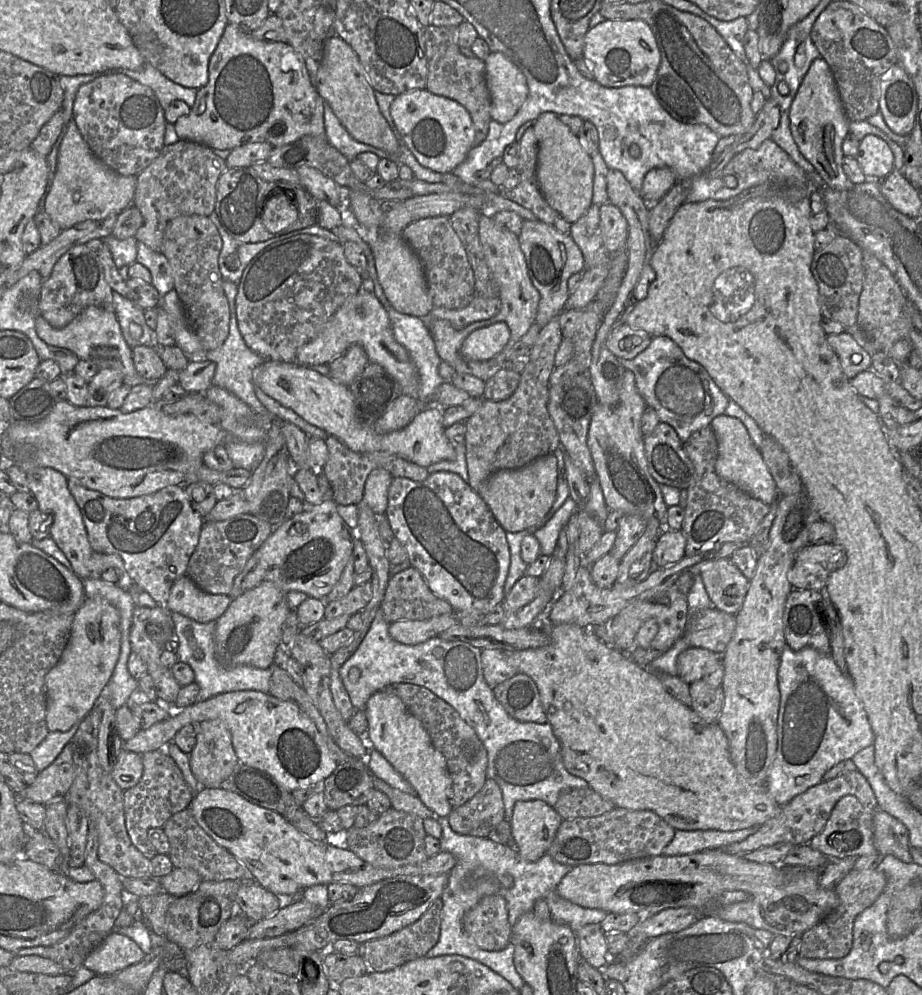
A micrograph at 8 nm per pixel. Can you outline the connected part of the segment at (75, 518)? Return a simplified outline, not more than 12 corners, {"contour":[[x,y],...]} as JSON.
{"contour":[[26,471],[49,534],[80,579],[93,550],[67,478]]}

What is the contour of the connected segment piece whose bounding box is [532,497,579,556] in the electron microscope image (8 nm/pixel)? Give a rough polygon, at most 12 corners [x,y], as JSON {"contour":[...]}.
{"contour":[[569,497],[532,534],[540,555],[554,554],[560,531],[578,510]]}

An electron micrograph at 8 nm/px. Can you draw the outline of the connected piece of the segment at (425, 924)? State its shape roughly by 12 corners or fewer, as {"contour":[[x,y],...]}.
{"contour":[[443,902],[361,945],[369,972],[421,958],[438,942]]}

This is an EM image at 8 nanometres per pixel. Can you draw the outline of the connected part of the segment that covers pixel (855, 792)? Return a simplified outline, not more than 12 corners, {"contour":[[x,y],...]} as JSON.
{"contour":[[858,770],[810,787],[742,842],[745,855],[777,843],[806,844],[836,803],[855,796],[871,813],[877,800]]}

